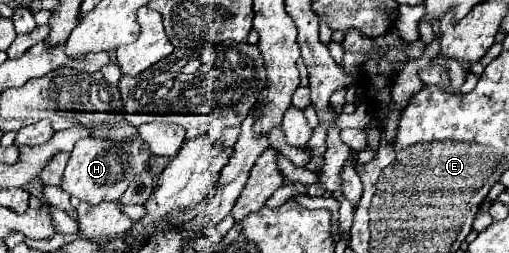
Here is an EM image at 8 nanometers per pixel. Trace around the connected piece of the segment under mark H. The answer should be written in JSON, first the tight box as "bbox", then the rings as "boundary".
{"bbox":[60,138,150,206],"boundary":[[[82,138],[80,142],[76,142],[70,154],[60,186],[70,196],[76,196],[78,200],[88,202],[92,206],[100,202],[116,202],[122,198],[130,180],[146,168],[148,158],[150,158],[150,150],[148,146],[144,146],[140,138],[132,142],[108,142],[108,140]]]}

